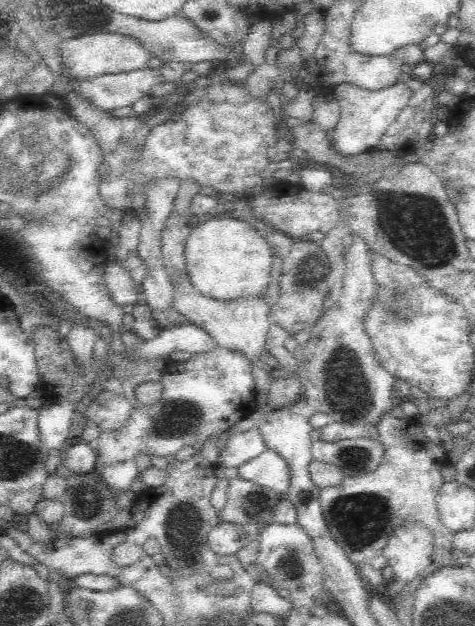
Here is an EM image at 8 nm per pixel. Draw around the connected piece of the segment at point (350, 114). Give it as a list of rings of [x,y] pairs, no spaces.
[[[396,82],[378,91],[362,89],[352,84],[336,85],[333,89],[333,96],[340,104],[340,117],[336,127],[329,134],[332,148],[342,156],[355,156],[379,149],[381,137],[386,133],[388,126],[394,123],[398,113],[413,94],[404,82]]]

